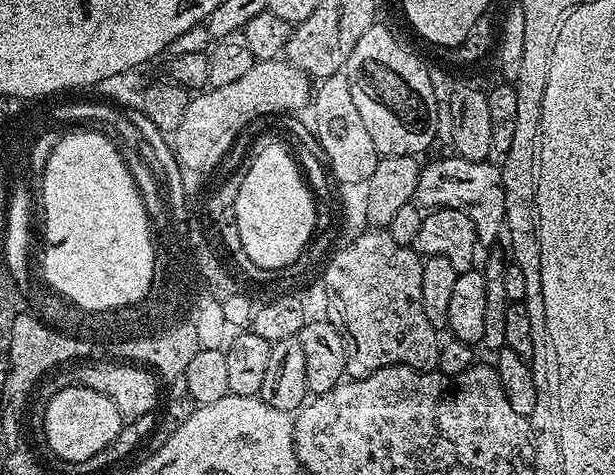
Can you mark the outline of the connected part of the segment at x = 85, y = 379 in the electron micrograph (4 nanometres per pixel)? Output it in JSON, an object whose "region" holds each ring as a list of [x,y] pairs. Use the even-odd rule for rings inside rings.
{"region":[[[89,361],[71,368],[57,369],[51,376],[45,377],[39,383],[38,395],[40,394],[41,403],[46,404],[58,392],[71,386],[90,388],[94,392],[102,392],[102,396],[106,396],[106,400],[110,400],[114,408],[118,408],[121,419],[131,420],[151,414],[157,409],[162,390],[156,387],[156,382],[158,383],[157,375],[143,365],[129,364],[126,361]]]}

